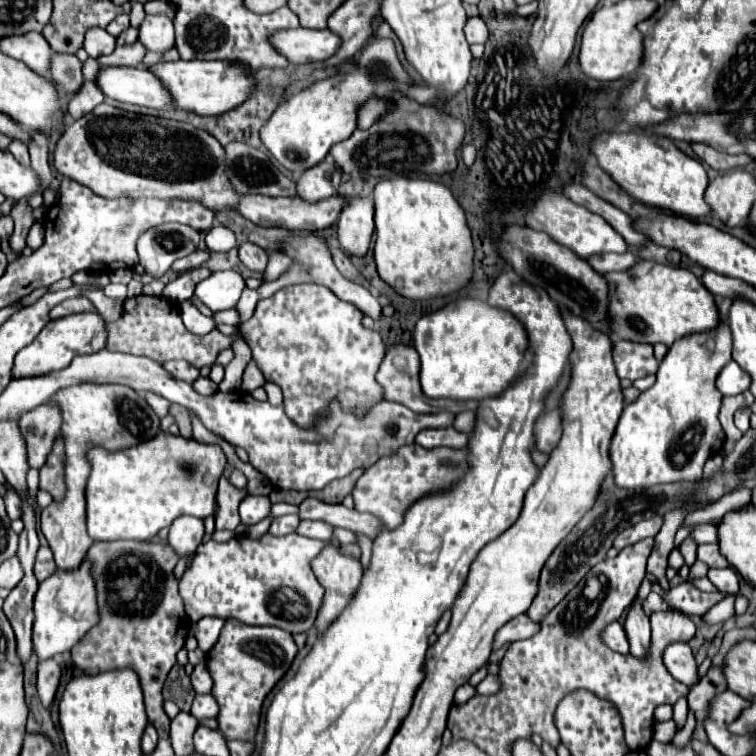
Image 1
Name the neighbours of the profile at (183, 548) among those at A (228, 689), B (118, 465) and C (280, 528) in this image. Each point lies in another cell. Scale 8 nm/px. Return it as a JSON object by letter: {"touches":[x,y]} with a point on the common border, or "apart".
{"A":"apart","B":{"touches":[188,515]},"C":"apart"}

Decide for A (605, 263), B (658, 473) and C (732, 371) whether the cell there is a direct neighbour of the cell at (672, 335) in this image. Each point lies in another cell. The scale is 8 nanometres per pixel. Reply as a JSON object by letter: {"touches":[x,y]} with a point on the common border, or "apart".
{"A":{"touches":[620,271]},"B":{"touches":[703,332]},"C":"apart"}

